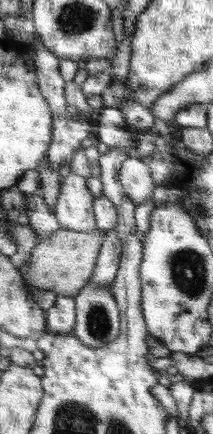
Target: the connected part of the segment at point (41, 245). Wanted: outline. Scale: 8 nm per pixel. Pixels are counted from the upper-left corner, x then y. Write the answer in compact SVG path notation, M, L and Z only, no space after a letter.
M99 228L86 232L60 229L46 240L39 241L32 249L27 264L19 267L28 290L33 293L34 289L44 289L55 292L56 295L71 297L78 294L87 286L95 272L104 236L105 232Z

